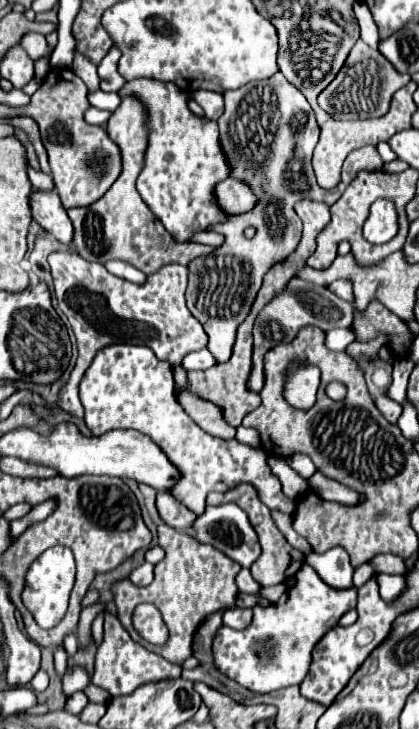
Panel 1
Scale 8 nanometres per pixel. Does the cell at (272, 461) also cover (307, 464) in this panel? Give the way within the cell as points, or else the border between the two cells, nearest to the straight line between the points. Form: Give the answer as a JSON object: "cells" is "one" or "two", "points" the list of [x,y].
{"cells":"two","points":[[286,459],[289,467],[297,475],[309,481]]}

